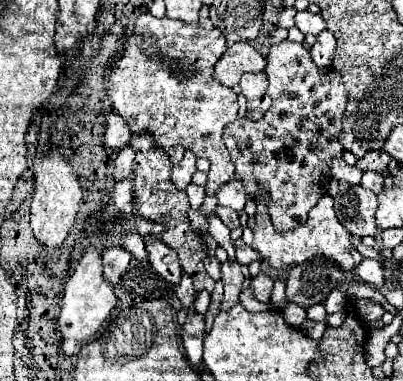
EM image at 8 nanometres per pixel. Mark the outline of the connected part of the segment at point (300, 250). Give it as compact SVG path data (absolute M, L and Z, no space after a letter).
M329 194L319 198L319 202L313 206L313 210L309 212L309 218L303 226L297 226L295 230L287 230L287 232L279 232L273 228L271 218L267 214L267 204L263 198L255 200L255 204L257 204L257 212L255 212L257 226L253 228L253 234L255 234L253 248L269 262L269 266L273 266L275 270L283 270L287 266L297 266L297 264L303 264L313 258L329 258L329 260L337 262L341 270L353 270L355 262L349 254L351 240L349 240L347 230L341 226L341 222L335 216L333 198Z

